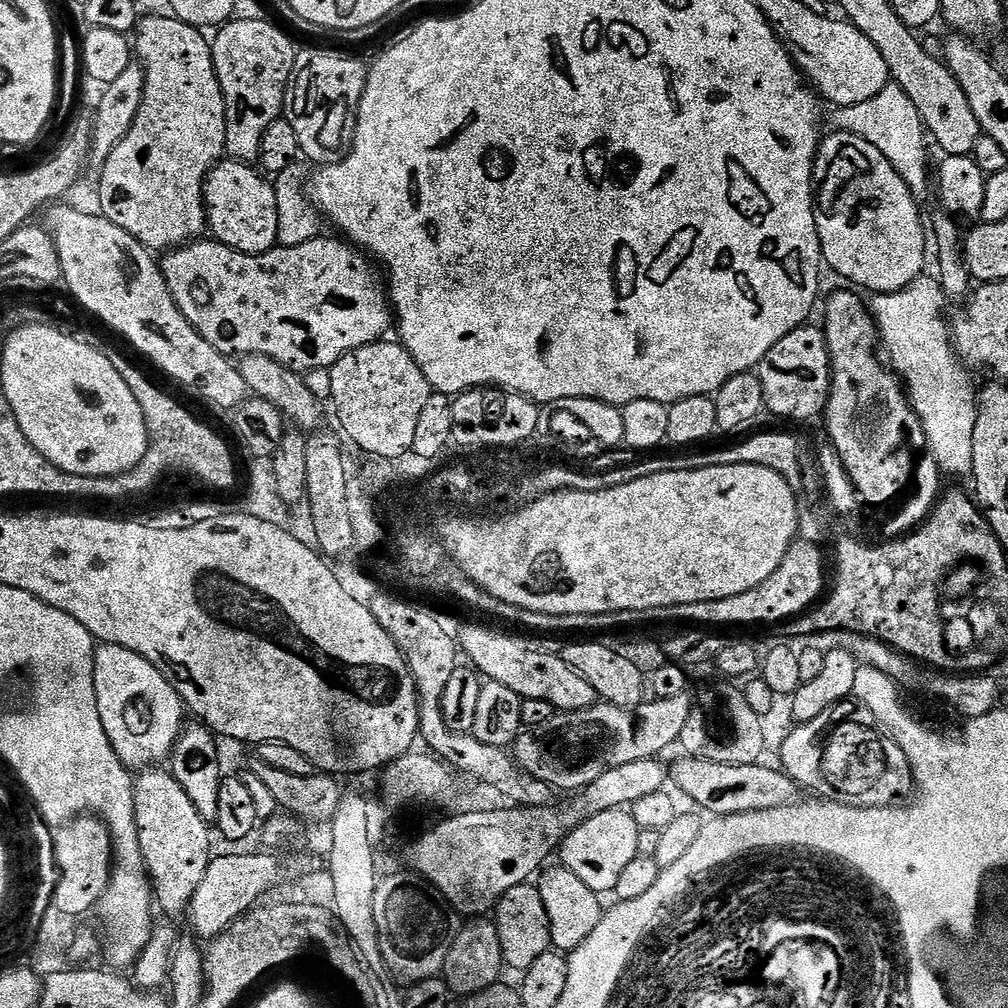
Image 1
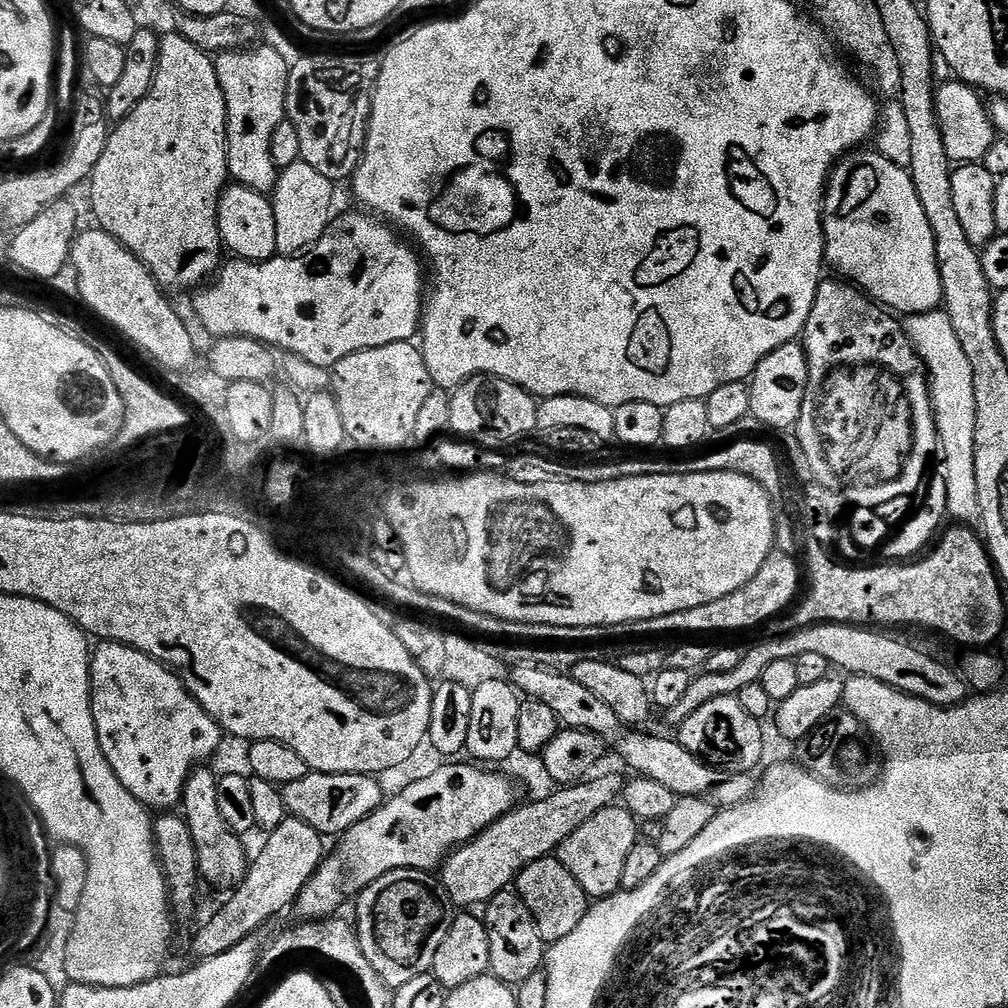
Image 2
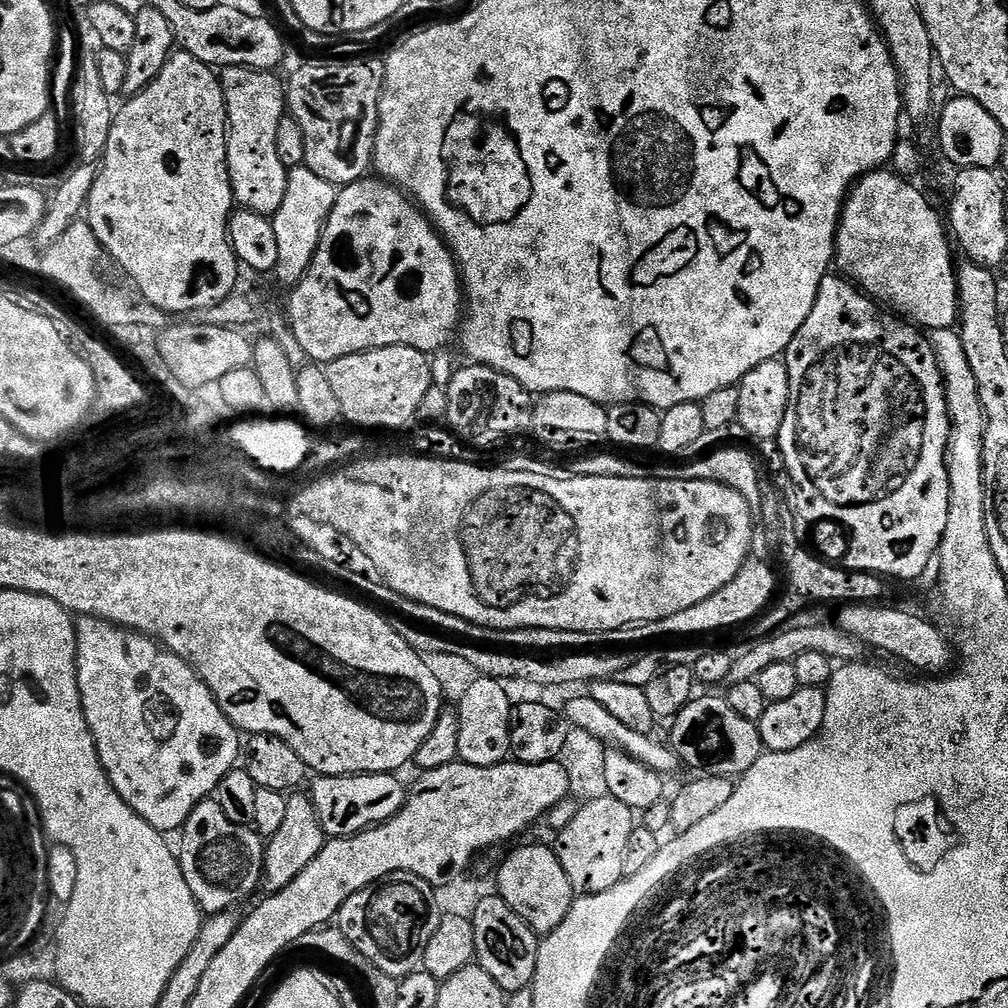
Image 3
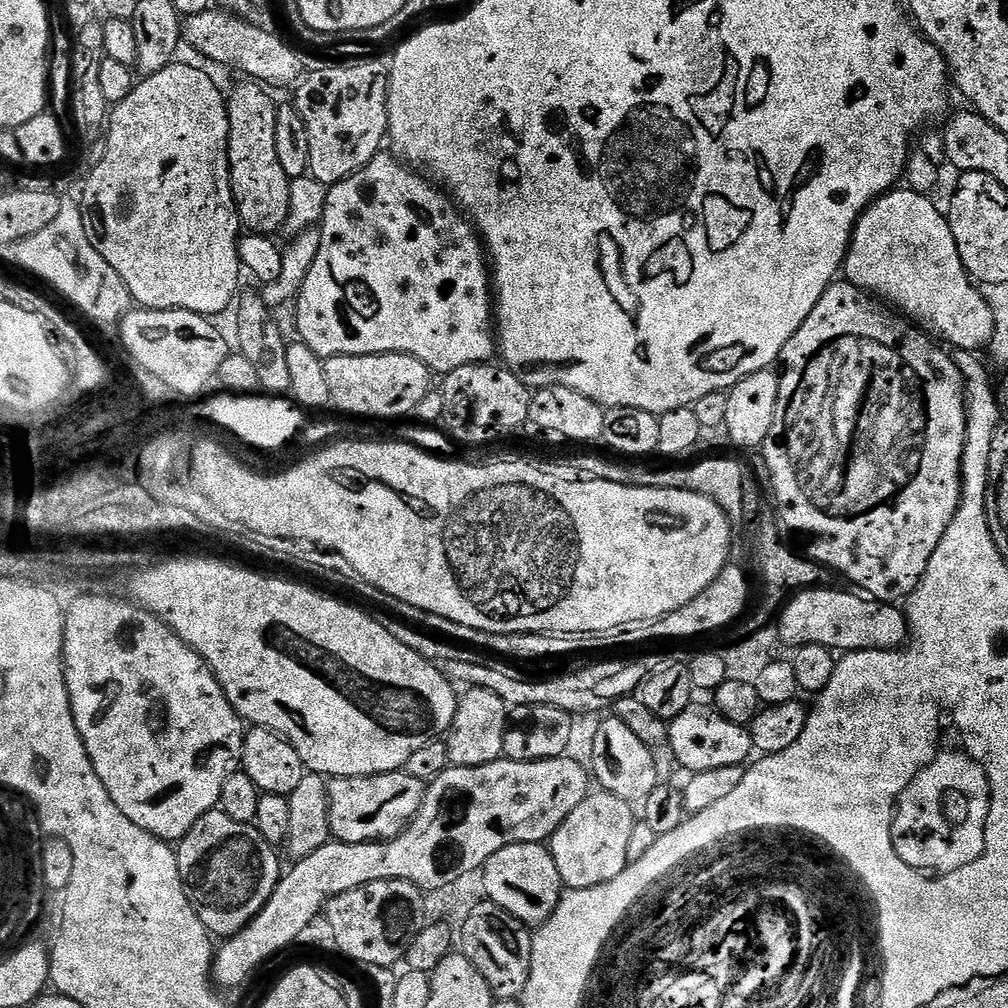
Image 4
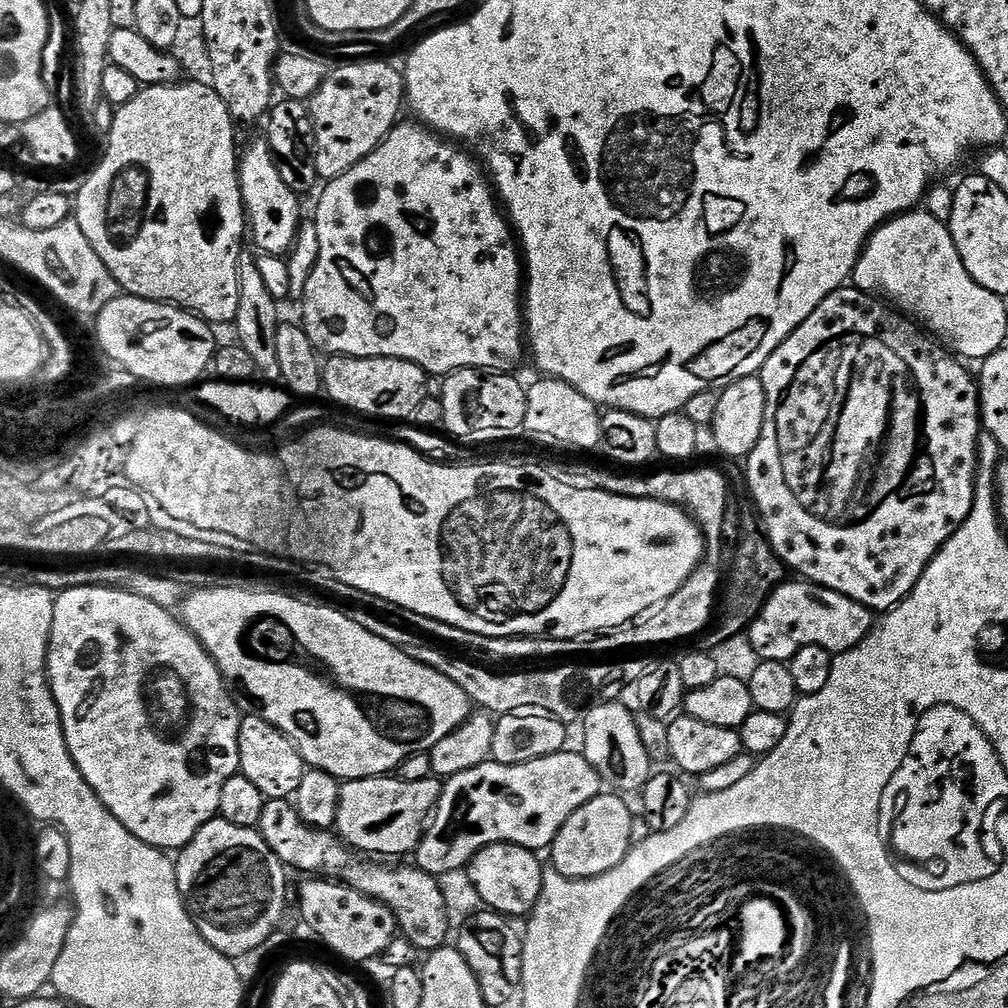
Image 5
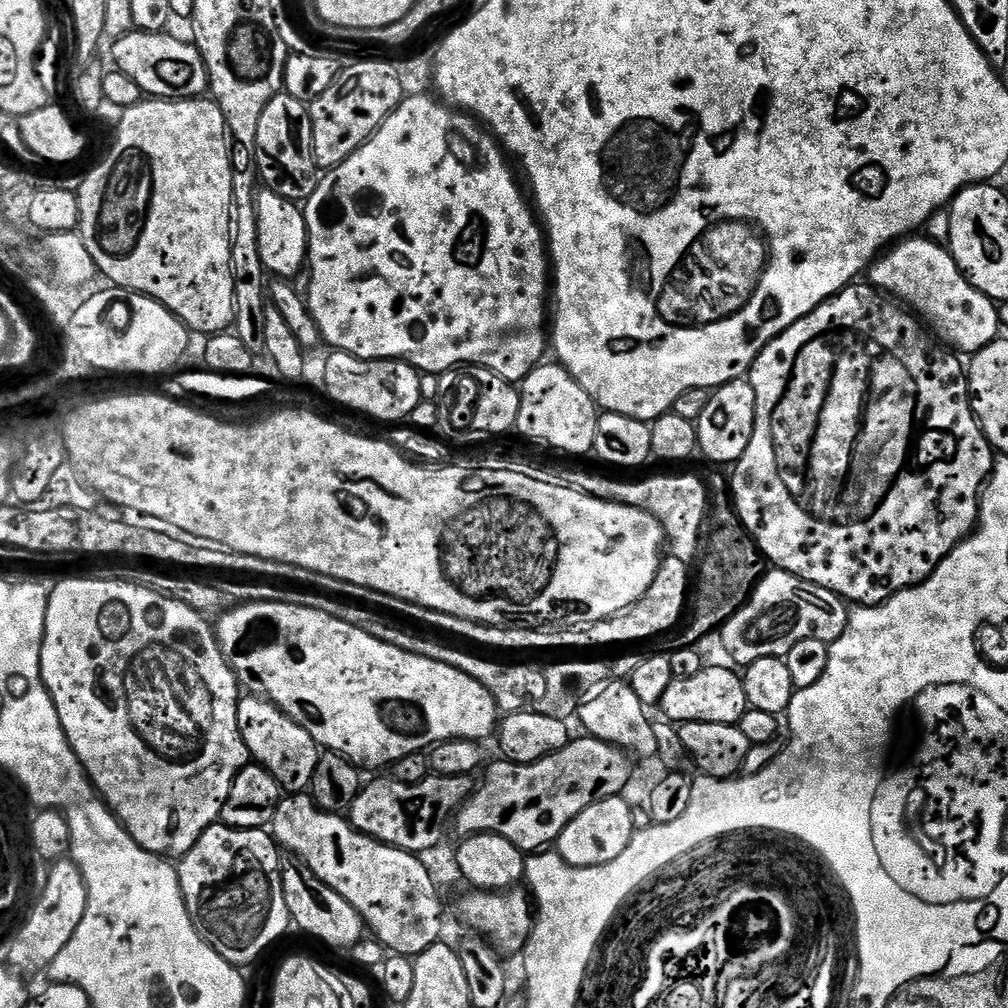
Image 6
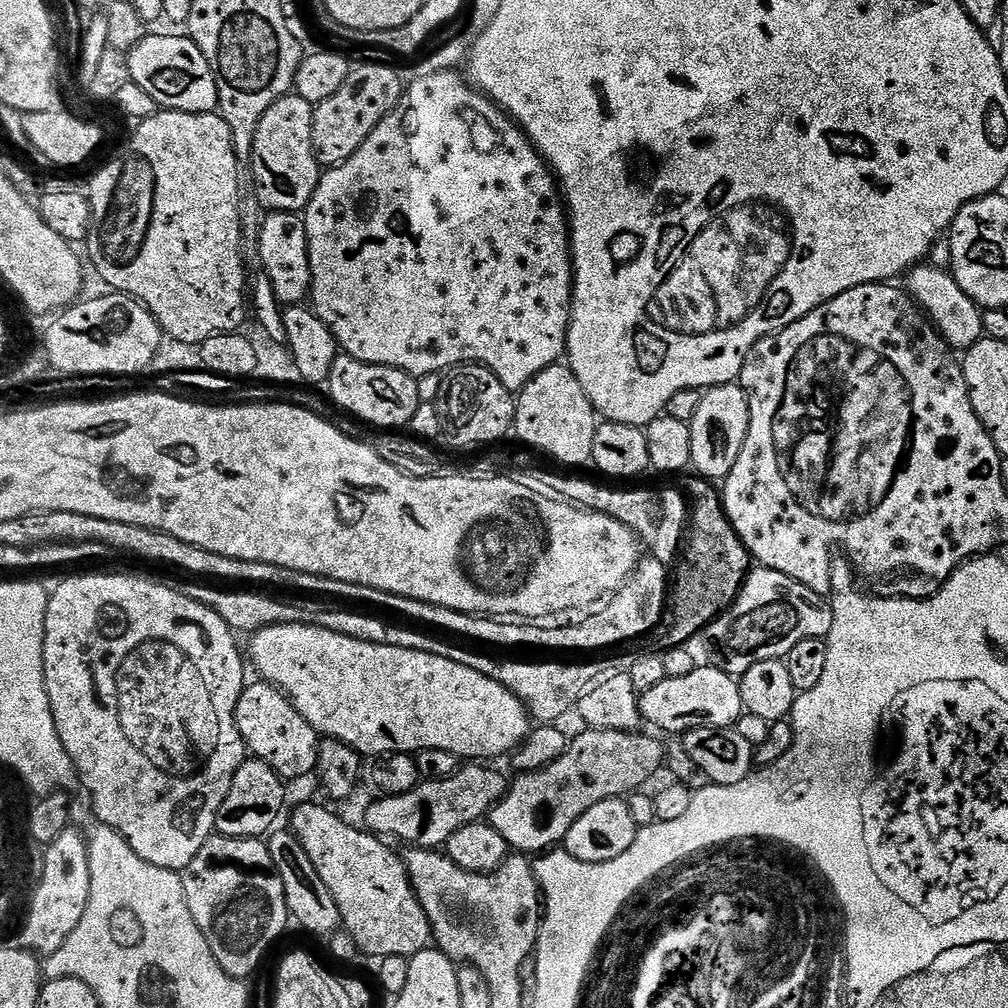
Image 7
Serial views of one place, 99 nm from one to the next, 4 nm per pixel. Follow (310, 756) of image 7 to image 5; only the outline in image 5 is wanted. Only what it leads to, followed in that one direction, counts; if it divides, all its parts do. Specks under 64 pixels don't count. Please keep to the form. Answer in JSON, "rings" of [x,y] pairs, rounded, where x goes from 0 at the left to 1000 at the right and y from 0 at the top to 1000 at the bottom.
{"rings":[[[246,708],[238,715],[236,724],[236,748],[238,749],[237,769],[248,772],[256,784],[260,784],[263,794],[290,794],[300,777],[304,759],[300,748],[280,724],[268,720],[264,712]]]}

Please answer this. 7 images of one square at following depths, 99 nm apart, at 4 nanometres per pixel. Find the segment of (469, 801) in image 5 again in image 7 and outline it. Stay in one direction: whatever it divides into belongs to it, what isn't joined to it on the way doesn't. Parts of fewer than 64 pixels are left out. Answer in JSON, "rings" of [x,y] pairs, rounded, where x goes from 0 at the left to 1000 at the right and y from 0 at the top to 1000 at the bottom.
{"rings":[[[583,722],[575,731],[568,733],[564,737],[562,748],[554,752],[544,762],[539,762],[533,766],[522,766],[511,771],[512,775],[503,779],[502,785],[496,793],[488,800],[486,807],[486,816],[494,827],[498,827],[500,834],[504,836],[505,842],[516,847],[540,847],[549,839],[555,838],[562,831],[565,819],[585,800],[593,800],[593,796],[598,794],[609,794],[622,791],[630,787],[651,765],[655,758],[660,757],[661,742],[655,739],[647,730],[635,730],[634,725],[614,726],[613,724],[597,724],[596,722]]]}

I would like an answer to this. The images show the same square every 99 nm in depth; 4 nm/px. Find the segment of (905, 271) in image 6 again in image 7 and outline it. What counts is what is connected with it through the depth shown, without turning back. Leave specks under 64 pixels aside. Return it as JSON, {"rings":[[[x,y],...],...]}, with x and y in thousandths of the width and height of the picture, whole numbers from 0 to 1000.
{"rings":[[[910,264],[900,271],[899,289],[921,314],[926,325],[933,330],[938,341],[945,347],[965,345],[977,332],[976,314],[972,303],[950,284],[943,269],[936,270],[924,264]]]}

